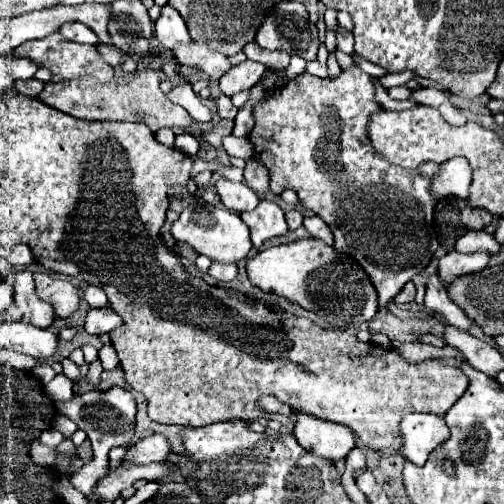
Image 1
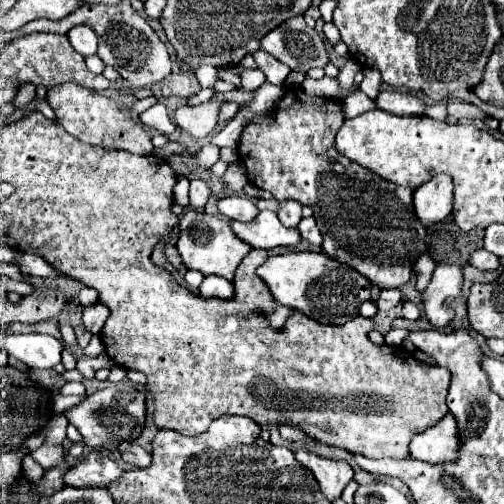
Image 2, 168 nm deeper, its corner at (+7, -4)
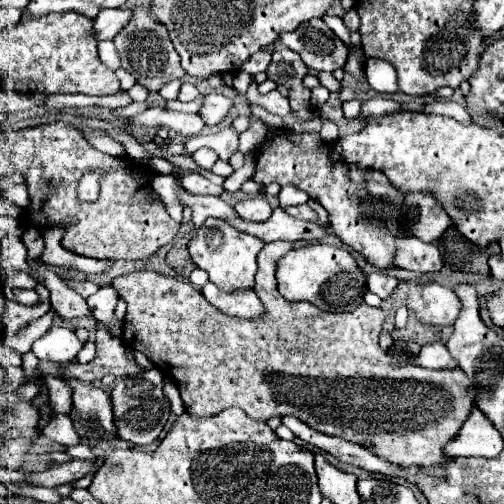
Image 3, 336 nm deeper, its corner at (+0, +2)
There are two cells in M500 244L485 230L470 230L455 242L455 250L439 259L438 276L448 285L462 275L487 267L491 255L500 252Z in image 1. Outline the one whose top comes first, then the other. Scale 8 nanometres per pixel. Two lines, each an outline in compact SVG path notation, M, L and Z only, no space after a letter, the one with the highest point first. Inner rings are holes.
M470 230L455 242L455 251L464 254L475 254L483 251L493 255L500 252L500 244L485 230Z
M454 250L439 259L438 276L442 283L448 285L459 276L480 272L487 267L490 258L491 255L483 251L464 254Z

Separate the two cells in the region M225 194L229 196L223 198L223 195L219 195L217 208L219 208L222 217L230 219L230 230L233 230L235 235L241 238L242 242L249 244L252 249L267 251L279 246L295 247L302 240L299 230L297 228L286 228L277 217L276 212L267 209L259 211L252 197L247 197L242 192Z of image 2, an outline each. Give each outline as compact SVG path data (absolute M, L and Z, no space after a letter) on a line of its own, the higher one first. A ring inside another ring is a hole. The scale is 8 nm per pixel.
M242 192L225 194L229 196L223 198L223 195L219 195L219 202L217 202L217 208L219 208L222 217L226 217L230 221L237 220L241 222L250 222L257 217L259 210L252 197L247 197Z
M261 210L250 222L230 221L230 230L252 249L269 250L279 246L295 247L301 240L297 228L286 228L271 210Z

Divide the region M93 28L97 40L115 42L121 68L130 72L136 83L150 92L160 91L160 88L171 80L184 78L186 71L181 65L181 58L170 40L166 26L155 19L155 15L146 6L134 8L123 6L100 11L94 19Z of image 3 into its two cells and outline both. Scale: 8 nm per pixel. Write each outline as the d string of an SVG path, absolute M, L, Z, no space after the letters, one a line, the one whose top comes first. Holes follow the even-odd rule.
M123 6L118 9L105 9L100 11L94 19L94 33L99 41L113 40L132 19L133 9Z
M146 6L132 9L132 19L129 19L125 28L113 38L121 60L121 68L130 72L140 86L150 92L158 92L167 82L184 78L186 71L181 65L181 58L170 40L166 26L155 19L155 15Z

